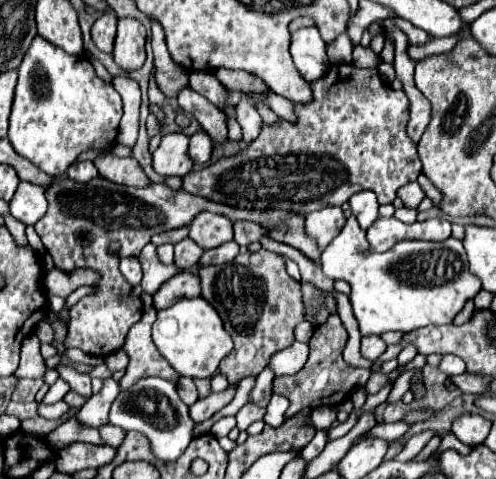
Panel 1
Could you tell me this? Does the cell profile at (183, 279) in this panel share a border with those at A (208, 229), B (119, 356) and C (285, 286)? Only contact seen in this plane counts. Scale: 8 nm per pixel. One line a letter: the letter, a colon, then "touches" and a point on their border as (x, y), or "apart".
A: apart
B: apart
C: touches (199, 284)

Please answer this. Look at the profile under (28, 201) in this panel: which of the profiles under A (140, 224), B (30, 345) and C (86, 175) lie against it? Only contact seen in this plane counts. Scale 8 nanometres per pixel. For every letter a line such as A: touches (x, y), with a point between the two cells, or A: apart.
A: touches (47, 208)
B: apart
C: apart

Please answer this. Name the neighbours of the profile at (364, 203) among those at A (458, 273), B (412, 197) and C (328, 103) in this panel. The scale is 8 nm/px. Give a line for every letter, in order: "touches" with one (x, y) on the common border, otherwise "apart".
A: touches (358, 221)
B: apart
C: touches (368, 190)

